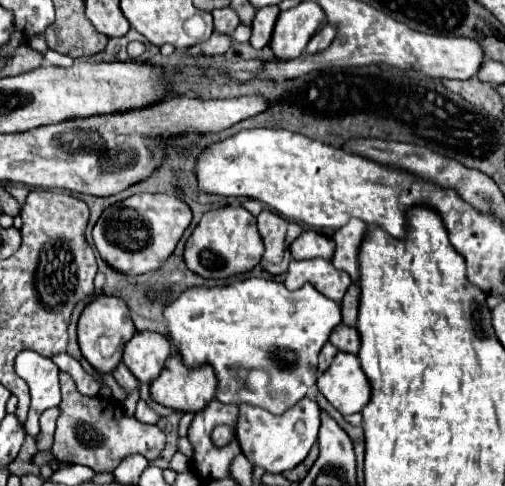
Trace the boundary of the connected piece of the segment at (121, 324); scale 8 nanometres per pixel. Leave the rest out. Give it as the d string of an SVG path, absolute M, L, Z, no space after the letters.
M101 294L97 300L93 300L83 310L83 314L79 318L77 336L79 336L81 352L83 352L85 360L95 370L99 370L103 374L111 374L113 368L121 362L123 348L133 338L133 334L135 334L135 326L133 326L133 320L129 316L129 308L127 308L127 304L123 304L123 300L119 300L115 296Z

